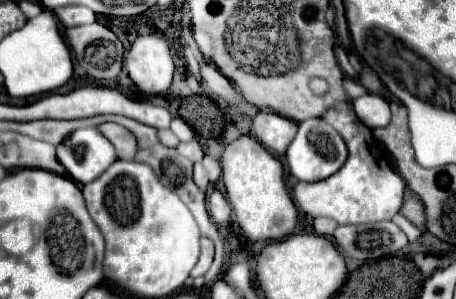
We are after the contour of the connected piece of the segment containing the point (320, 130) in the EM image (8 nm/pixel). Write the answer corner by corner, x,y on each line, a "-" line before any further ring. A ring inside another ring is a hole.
307,119
299,123
299,133
291,141
287,153
285,153
285,163
289,167
289,173
299,179
299,181
319,181
329,175
333,175
347,159
347,149
339,133
323,123
321,119

